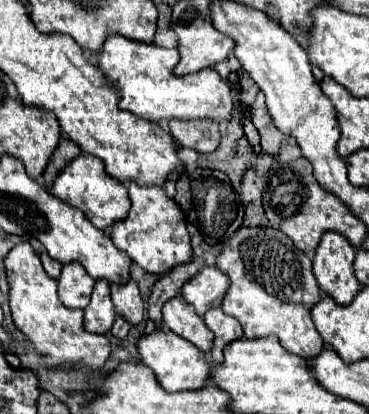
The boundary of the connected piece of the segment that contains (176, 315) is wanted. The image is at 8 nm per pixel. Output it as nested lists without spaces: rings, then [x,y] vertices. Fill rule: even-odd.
[[[182,296],[168,300],[162,308],[162,314],[164,314],[164,326],[168,330],[186,338],[202,352],[210,352],[210,342],[214,342],[214,334],[208,330],[204,320]]]

